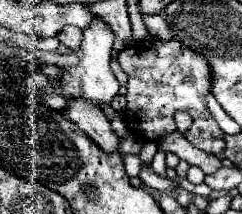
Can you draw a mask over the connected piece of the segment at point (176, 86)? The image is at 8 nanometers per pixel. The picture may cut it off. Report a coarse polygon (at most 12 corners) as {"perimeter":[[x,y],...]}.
{"perimeter":[[178,38],[124,48],[126,118],[158,142],[174,114],[192,146],[226,148],[206,106],[212,70]]}

